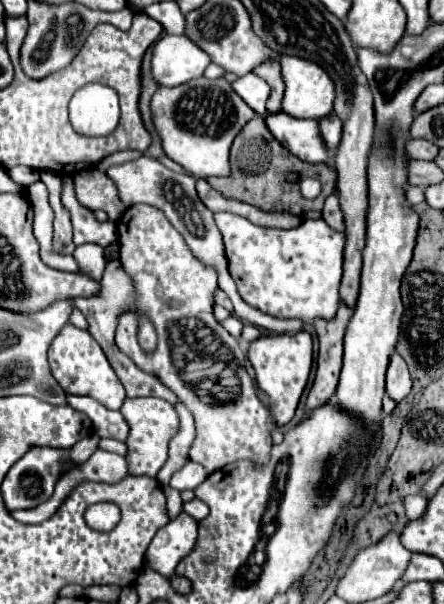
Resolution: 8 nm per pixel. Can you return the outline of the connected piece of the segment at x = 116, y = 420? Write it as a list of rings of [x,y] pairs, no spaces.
[[[68,396],[68,405],[92,420],[100,438],[114,438],[120,442],[128,438],[130,426],[120,412],[106,410],[104,406],[98,406],[98,402],[94,402],[93,398],[87,396]]]

